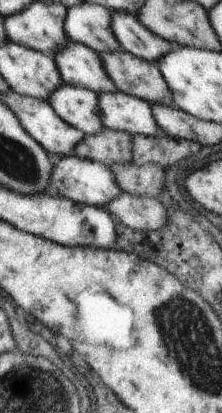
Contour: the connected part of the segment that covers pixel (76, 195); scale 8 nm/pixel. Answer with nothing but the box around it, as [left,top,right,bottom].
[52,155,124,209]

